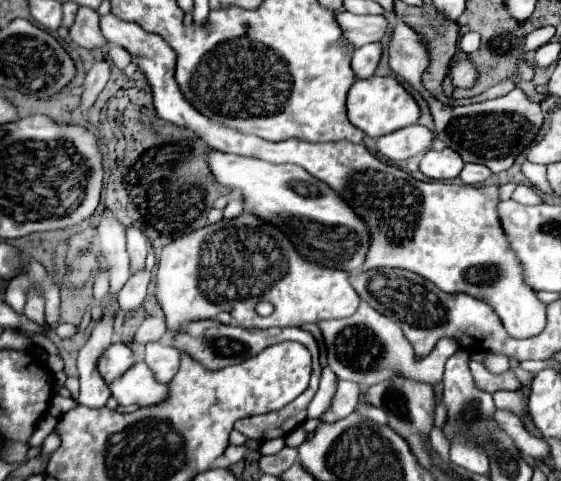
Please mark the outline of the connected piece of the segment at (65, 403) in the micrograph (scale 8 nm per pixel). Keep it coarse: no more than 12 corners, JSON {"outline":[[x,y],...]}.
{"outline":[[71,397],[51,399],[49,413],[61,417],[75,407]]}

